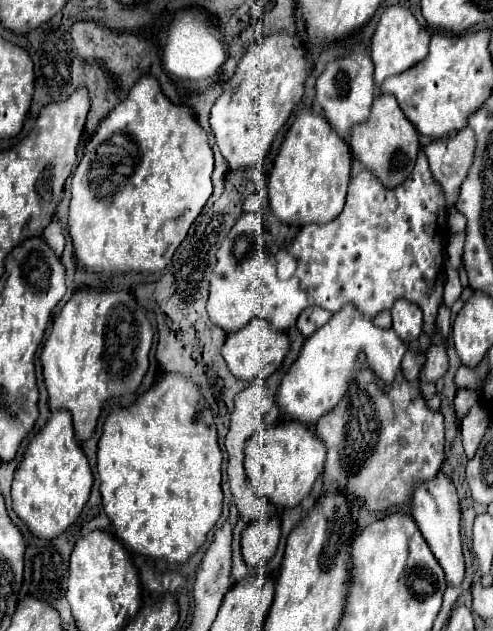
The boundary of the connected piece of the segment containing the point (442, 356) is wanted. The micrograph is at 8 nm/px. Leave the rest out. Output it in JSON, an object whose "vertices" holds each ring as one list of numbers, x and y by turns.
{"vertices":[[431,344,422,354,427,356,425,368,421,370,423,380,437,380,437,378,447,374,449,356,447,356,447,346,445,344]]}

